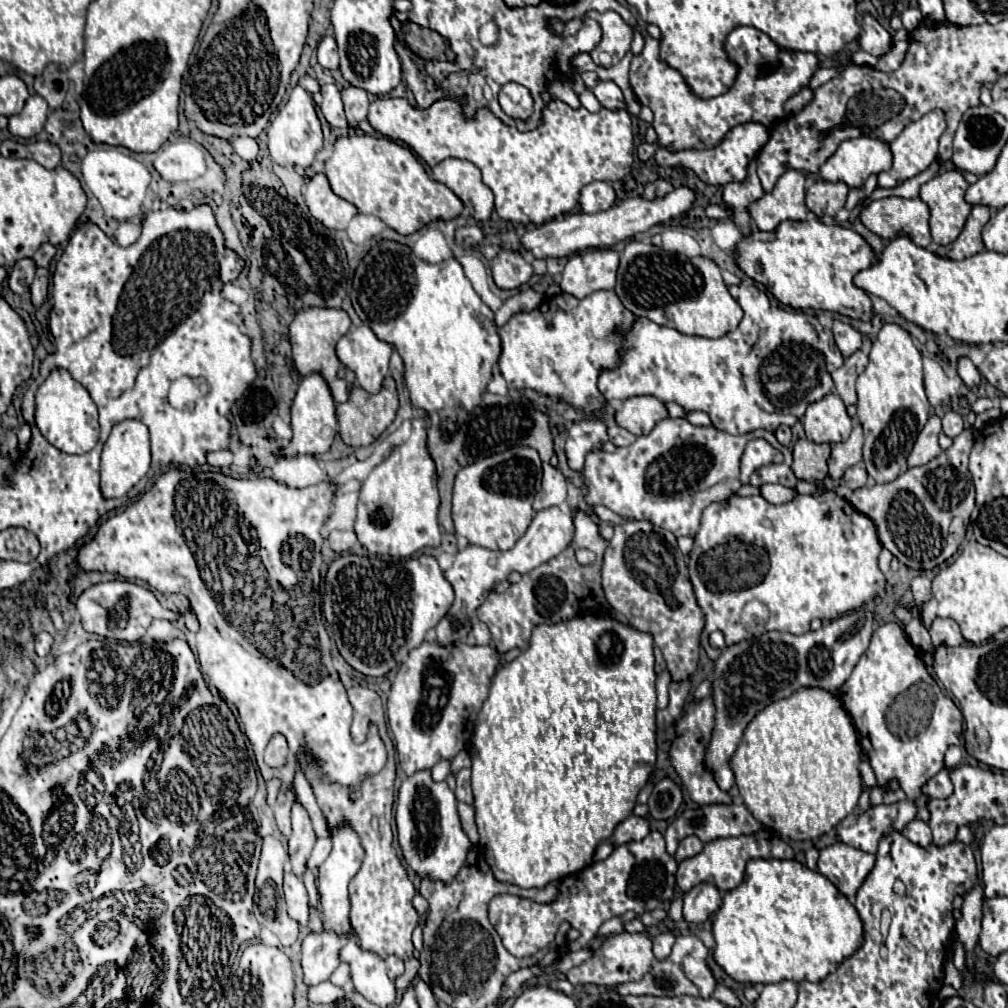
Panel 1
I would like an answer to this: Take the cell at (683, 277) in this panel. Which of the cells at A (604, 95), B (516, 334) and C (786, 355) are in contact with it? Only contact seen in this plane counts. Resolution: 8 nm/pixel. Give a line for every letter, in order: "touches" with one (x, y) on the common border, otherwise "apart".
A: apart
B: touches (624, 304)
C: touches (701, 335)

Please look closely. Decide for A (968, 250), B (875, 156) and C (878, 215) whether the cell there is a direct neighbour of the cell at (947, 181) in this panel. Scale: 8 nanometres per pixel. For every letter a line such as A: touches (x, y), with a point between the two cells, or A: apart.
A: touches (961, 229)
B: apart
C: touches (928, 219)

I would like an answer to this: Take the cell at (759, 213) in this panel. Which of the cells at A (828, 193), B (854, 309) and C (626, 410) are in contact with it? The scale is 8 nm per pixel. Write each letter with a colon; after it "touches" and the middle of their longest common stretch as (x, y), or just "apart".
A: touches (804, 197)
B: touches (778, 224)
C: apart

